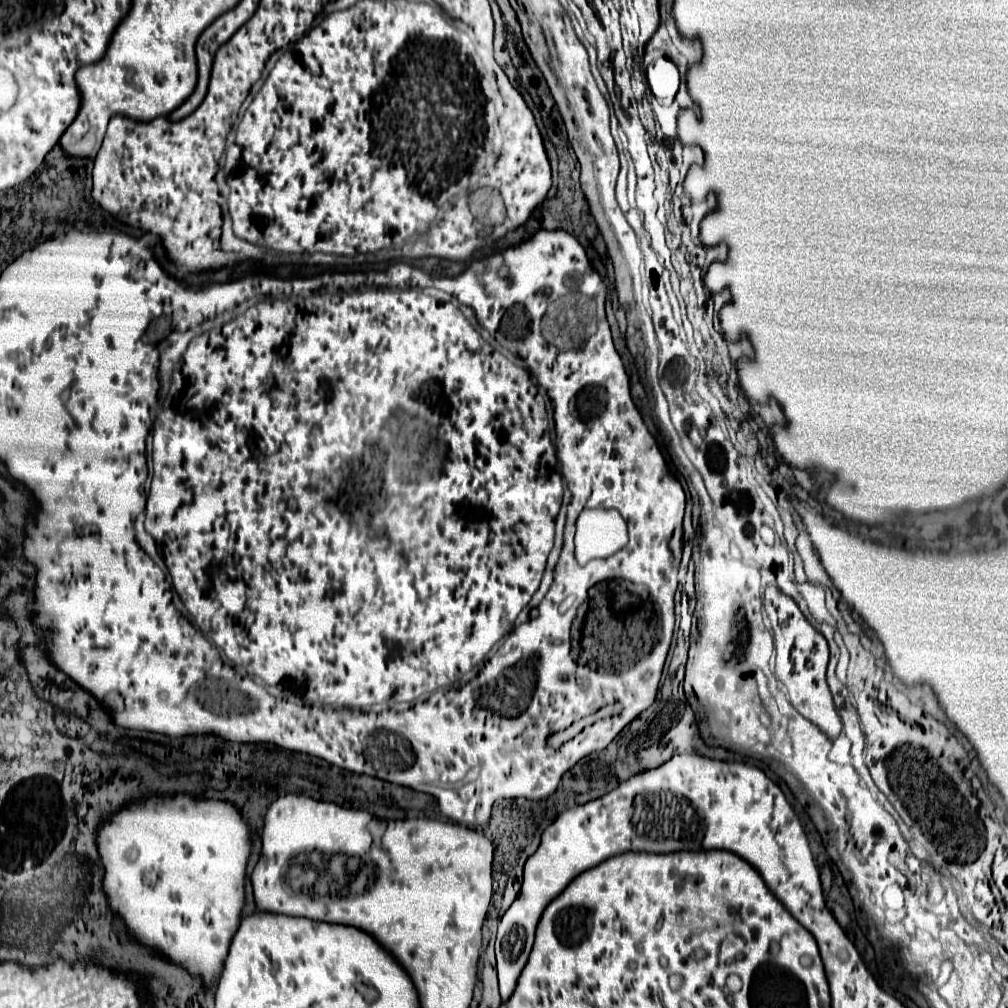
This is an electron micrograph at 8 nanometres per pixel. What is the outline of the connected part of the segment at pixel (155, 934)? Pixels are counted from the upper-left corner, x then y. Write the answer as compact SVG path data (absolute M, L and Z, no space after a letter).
M178 795L178 797L152 797L148 799L144 805L132 805L124 811L120 811L118 815L108 817L102 825L100 825L100 841L98 841L98 851L104 863L104 891L110 899L110 907L116 915L120 915L120 919L126 923L128 933L148 945L148 947L156 947L158 951L162 951L166 957L170 957L172 961L180 963L184 969L188 969L194 977L202 977L204 987L214 987L218 983L220 971L222 971L222 963L226 959L228 953L228 945L240 925L240 917L242 917L242 907L244 907L244 869L248 863L248 855L250 855L250 841L248 841L248 831L246 831L246 817L238 813L238 809L230 803L222 803L222 801L194 801L192 797L186 795Z

